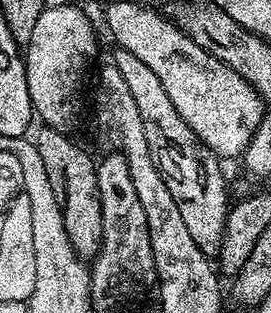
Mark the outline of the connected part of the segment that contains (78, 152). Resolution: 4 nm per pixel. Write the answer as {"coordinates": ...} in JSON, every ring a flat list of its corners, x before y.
{"coordinates":[[39,126,38,136,33,136,34,148,44,161,44,173,48,173,48,185,56,197,62,211,64,231,78,258,83,261,93,260,100,249,102,240,102,222,100,221,100,189,96,185,96,159,93,159,78,143,73,143,66,136,65,130,57,127]]}

